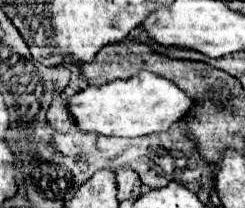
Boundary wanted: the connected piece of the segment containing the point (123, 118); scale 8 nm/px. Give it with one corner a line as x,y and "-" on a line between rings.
140,70
128,80
112,80
102,86
88,86
86,90
70,96
66,102
80,130
124,138
164,132
180,122
194,106
194,100
184,90
148,70

